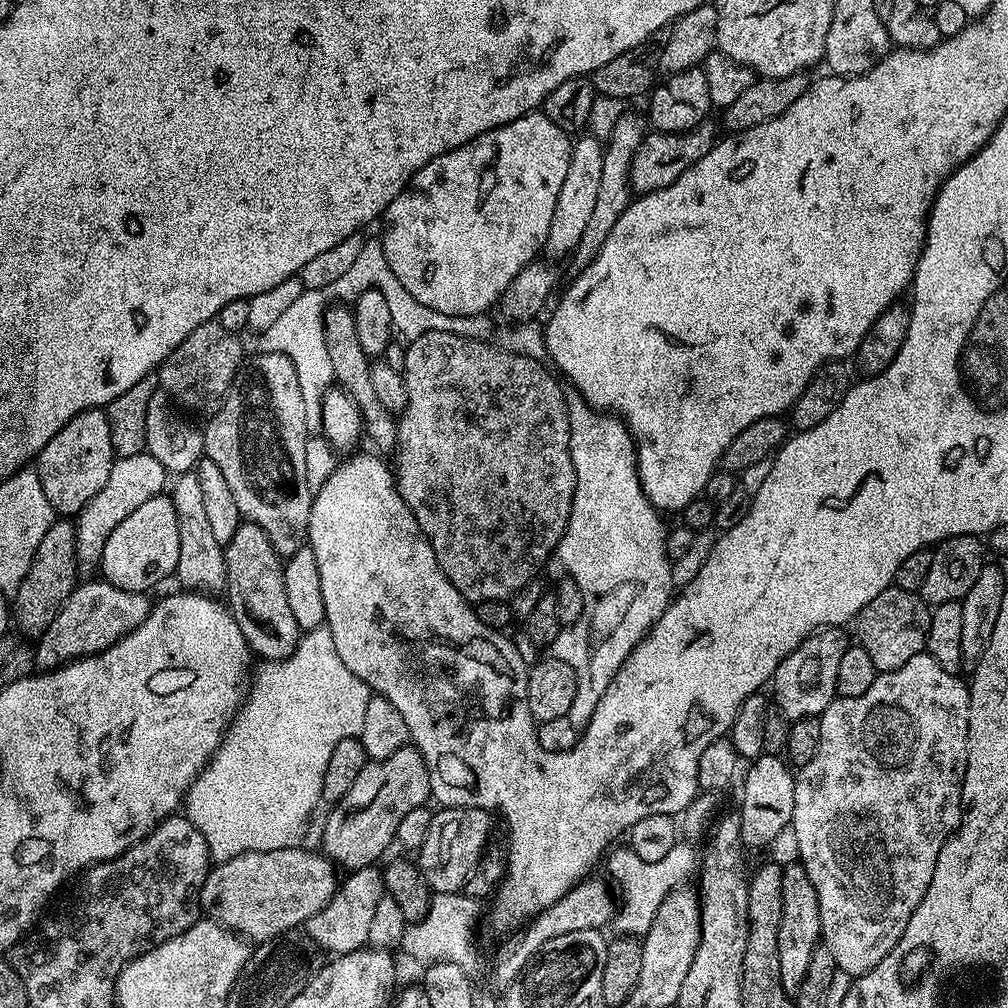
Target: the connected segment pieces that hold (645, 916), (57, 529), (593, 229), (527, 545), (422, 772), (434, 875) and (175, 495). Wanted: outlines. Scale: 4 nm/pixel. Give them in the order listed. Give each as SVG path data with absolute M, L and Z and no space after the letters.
M677 842L677 844L674 846L674 850L670 850L670 854L666 854L666 858L662 858L662 862L642 862L642 858L638 858L638 854L634 854L632 852L632 849L627 847L627 846L616 846L613 847L611 849L611 851L609 851L607 853L606 856L606 864L607 864L607 860L608 860L608 872L610 875L612 875L612 880L611 883L613 885L615 885L614 883L617 884L618 887L620 887L620 896L622 899L624 899L624 901L621 902L619 901L618 904L618 911L615 913L614 916L614 928L617 928L618 931L617 933L623 934L625 937L628 938L642 938L644 935L647 934L647 932L650 930L650 926L652 925L652 923L654 922L654 918L656 917L656 915L658 914L658 908L660 906L662 906L662 902L665 900L665 898L668 897L668 895L673 892L676 888L681 887L681 885L683 885L685 882L688 882L688 879L691 878L693 879L694 873L697 871L698 868L698 852L696 849L696 852L694 849L692 848L693 845L691 843L688 842Z
M68 518L53 519L50 530L46 530L46 534L42 534L42 542L38 542L38 550L34 554L26 578L22 578L14 593L15 627L17 624L28 636L43 637L50 622L54 622L54 618L60 613L65 600L78 586L77 554L75 523Z
M625 110L614 125L614 130L606 139L602 158L602 183L598 189L598 199L590 222L586 225L586 230L582 233L582 238L570 258L577 273L584 272L586 266L592 263L593 258L602 250L606 238L610 238L610 230L614 230L614 222L618 222L622 218L622 214L634 199L630 166L634 162L634 154L638 150L638 146L644 141L646 135L646 120L641 113L640 116L632 110Z
M434 330L411 337L405 347L404 381L406 382L406 410L396 421L394 475L396 489L402 494L406 506L414 514L420 532L430 542L438 558L438 566L450 578L452 585L469 602L504 602L515 596L520 588L533 583L536 571L555 553L572 514L576 494L576 471L572 461L572 418L570 400L564 397L560 384L536 361L537 357L523 352L510 352L495 343L485 342L471 335L459 336L456 330Z
M415 746L398 749L389 760L369 760L362 766L358 778L354 778L354 786L350 786L350 790L346 790L343 798L331 805L332 813L324 820L324 845L322 845L324 855L337 866L345 864L345 869L348 870L373 867L377 863L376 859L388 847L393 847L398 822L402 822L402 818L406 818L410 810L425 807L431 796L428 764Z
M444 806L432 812L430 830L424 832L426 842L418 845L418 865L433 893L461 891L489 847L493 813L484 806L470 807Z
M195 471L177 475L171 485L170 495L180 514L180 553L175 579L180 579L184 583L181 585L188 590L203 590L208 594L223 593L228 586L224 545L217 542L210 530L206 510L202 507L202 486L198 483Z

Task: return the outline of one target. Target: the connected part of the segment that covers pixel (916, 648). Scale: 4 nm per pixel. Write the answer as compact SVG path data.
M895 586L882 590L882 594L874 598L874 602L870 602L860 611L855 621L854 627L860 635L859 647L870 654L877 673L898 670L906 666L910 658L921 655L927 649L931 617L929 605L916 592L908 592Z

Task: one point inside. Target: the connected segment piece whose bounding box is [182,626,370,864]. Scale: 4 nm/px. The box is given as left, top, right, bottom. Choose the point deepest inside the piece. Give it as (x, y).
(260, 787)

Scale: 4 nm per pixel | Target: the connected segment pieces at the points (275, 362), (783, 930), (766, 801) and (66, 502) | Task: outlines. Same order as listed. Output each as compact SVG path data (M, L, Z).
M260 350L260 353L251 360L252 357L236 373L236 381L233 382L232 388L228 391L223 406L205 423L208 425L203 425L204 456L212 460L214 466L218 466L218 470L222 470L226 483L230 485L230 491L234 493L234 502L238 502L241 517L249 524L262 526L262 530L266 530L266 538L270 538L274 550L281 558L287 558L303 547L308 539L308 523L310 522L310 510L314 495L313 485L308 485L308 435L310 435L310 429L306 418L306 402L302 402L302 390L298 386L298 370L294 370L294 362L290 362L290 358L277 352Z
M803 863L783 865L782 874L782 922L778 931L778 957L781 986L784 992L795 994L806 978L810 958L820 943L820 907L818 894L814 894L814 882L806 874Z
M765 754L747 765L742 776L744 797L740 800L738 815L742 826L745 849L768 848L783 832L789 831L794 814L794 786L796 777L787 759Z
M92 408L66 422L66 426L62 426L62 430L58 430L58 434L46 442L40 455L35 457L34 467L40 475L42 490L46 490L46 498L50 498L53 510L60 514L79 514L86 502L90 502L90 498L94 498L94 494L106 486L113 459L108 413Z

